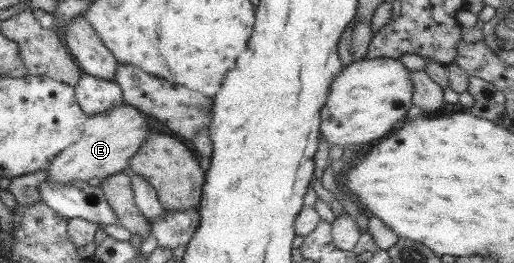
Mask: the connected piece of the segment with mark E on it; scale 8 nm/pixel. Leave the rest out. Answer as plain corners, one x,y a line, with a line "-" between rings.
120,106
102,114
90,116
84,124
82,138
68,149
62,150
48,166
46,181
68,184
72,181
86,181
98,178
100,181
110,175
129,169
130,159
140,151
153,131
148,126
145,114
134,106

